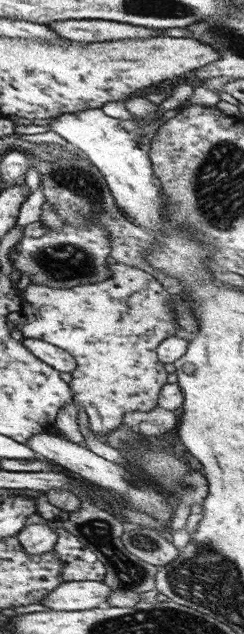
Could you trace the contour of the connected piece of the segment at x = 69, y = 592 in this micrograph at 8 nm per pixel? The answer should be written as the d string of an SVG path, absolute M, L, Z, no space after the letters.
M65 581L46 594L40 600L40 605L48 607L50 611L92 609L106 601L110 592L110 587L106 587L102 581Z

